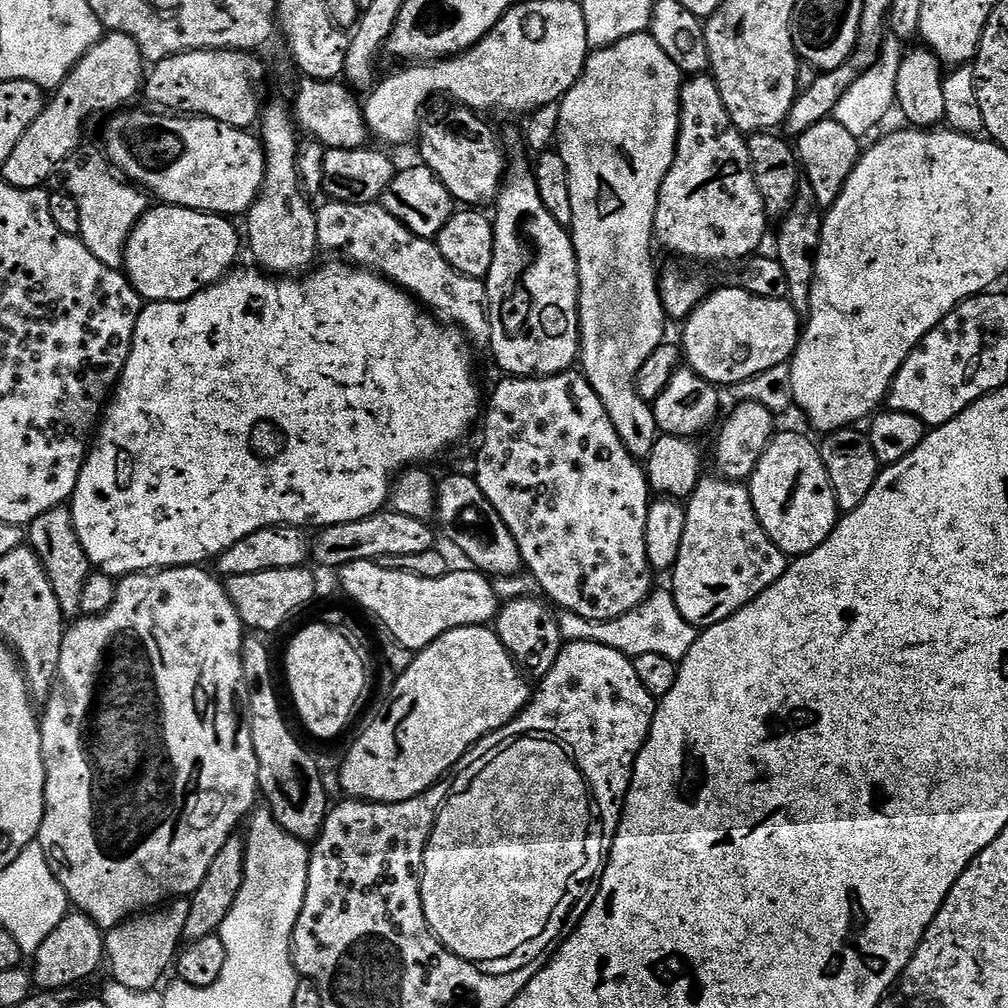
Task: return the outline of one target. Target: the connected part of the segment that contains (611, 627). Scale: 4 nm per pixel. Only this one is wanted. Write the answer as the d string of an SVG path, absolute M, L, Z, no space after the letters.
M660 590L653 591L652 595L648 597L647 600L643 600L642 603L639 604L634 610L630 610L626 614L622 614L618 618L614 618L613 620L605 620L605 621L595 621L592 623L591 621L584 620L579 616L576 616L573 612L564 612L559 615L560 622L560 634L563 639L574 641L574 640L594 640L598 643L606 646L610 646L614 650L618 650L622 653L623 656L629 658L635 658L641 656L642 654L662 654L662 658L670 658L671 660L675 660L677 662L684 660L686 658L686 654L690 654L690 646L694 646L694 642L696 641L696 637L698 635L697 628L694 627L690 622L686 622L686 618L682 618L682 614L678 610L678 606L676 605L676 599L672 596L671 591L664 590L664 592L660 592Z

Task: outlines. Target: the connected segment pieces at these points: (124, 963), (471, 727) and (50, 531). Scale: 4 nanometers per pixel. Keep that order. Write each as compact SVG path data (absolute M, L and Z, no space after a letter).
M177 898L155 910L145 911L116 928L107 929L104 938L104 954L107 967L112 967L111 979L131 991L150 991L157 987L164 971L173 967L182 948L186 918L190 914L188 900Z
M478 624L450 630L430 646L419 649L413 664L397 675L394 682L396 685L381 702L376 717L361 730L360 737L349 746L340 764L338 788L344 791L345 797L366 800L370 804L393 804L422 794L445 779L455 765L471 753L468 751L477 747L481 738L495 734L514 719L533 694L533 689L528 688L529 681L512 661L506 646L502 646L496 631Z
M71 507L51 508L46 510L46 514L38 514L38 518L34 518L31 524L27 525L26 544L42 562L50 578L54 598L58 598L58 606L64 617L79 617L82 606L82 586L86 586L86 578L93 571L93 567L88 561L86 550L82 550L82 542L78 542L78 530L74 530Z

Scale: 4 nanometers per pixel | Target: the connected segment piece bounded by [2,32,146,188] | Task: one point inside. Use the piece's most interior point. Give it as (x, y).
(111, 74)

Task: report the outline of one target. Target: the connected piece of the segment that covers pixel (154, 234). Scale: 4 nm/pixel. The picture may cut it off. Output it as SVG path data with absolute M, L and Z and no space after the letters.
M157 203L149 207L144 217L134 226L124 251L122 269L132 289L144 302L174 302L198 294L204 288L217 284L223 276L233 271L236 255L242 252L242 236L236 233L231 219L193 208L180 208L177 204Z

